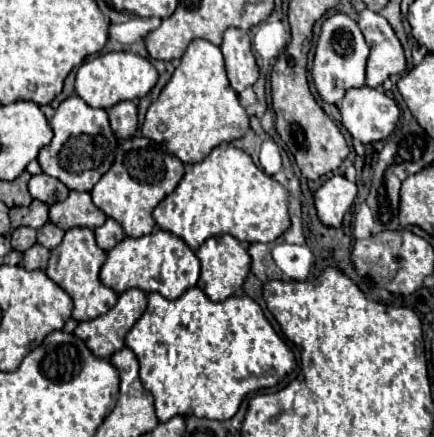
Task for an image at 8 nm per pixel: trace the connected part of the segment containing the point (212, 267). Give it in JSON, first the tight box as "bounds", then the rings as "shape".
{"bounds":[196,234,250,302],"shape":[[[222,234],[222,236],[212,236],[208,238],[198,250],[196,256],[200,260],[200,278],[198,278],[198,288],[212,300],[212,302],[222,302],[230,296],[236,294],[236,290],[244,284],[248,270],[250,270],[250,256],[246,252],[246,248],[232,238],[230,234]]]}

